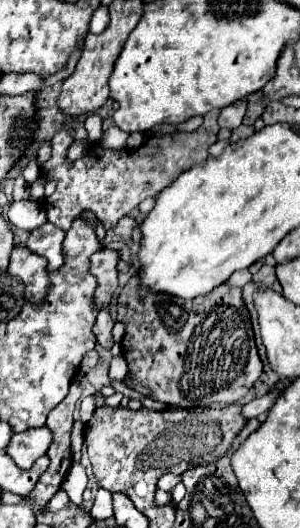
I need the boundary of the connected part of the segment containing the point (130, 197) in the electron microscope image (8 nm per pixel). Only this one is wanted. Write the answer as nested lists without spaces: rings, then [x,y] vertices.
[[[213,109],[205,115],[203,125],[193,133],[179,131],[163,137],[153,135],[139,149],[133,151],[127,149],[111,151],[111,149],[103,149],[101,145],[91,145],[85,157],[77,161],[67,161],[65,157],[69,145],[73,143],[73,137],[67,131],[59,131],[51,141],[53,153],[51,159],[43,165],[39,179],[39,181],[47,181],[51,177],[57,179],[57,189],[45,203],[47,219],[59,229],[67,231],[73,219],[83,209],[89,209],[99,217],[99,221],[107,231],[113,229],[117,221],[129,215],[145,197],[155,197],[165,187],[169,187],[183,171],[207,159],[207,147],[217,141],[217,133],[219,133],[217,115],[219,109]]]

